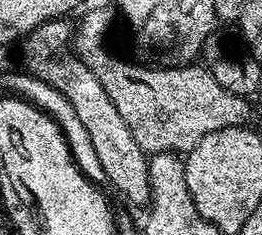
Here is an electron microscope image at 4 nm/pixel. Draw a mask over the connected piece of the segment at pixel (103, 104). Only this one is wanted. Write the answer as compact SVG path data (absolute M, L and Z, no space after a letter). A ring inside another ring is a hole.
M66 18L51 19L40 27L33 28L22 40L22 66L33 78L39 78L46 85L52 86L56 96L71 106L75 119L81 130L87 134L91 142L91 151L103 170L103 175L128 199L137 206L146 208L151 197L149 185L148 152L133 141L133 133L129 133L129 125L121 121L121 113L117 113L117 105L109 101L109 93L97 81L97 77L79 60L71 40L71 27Z

